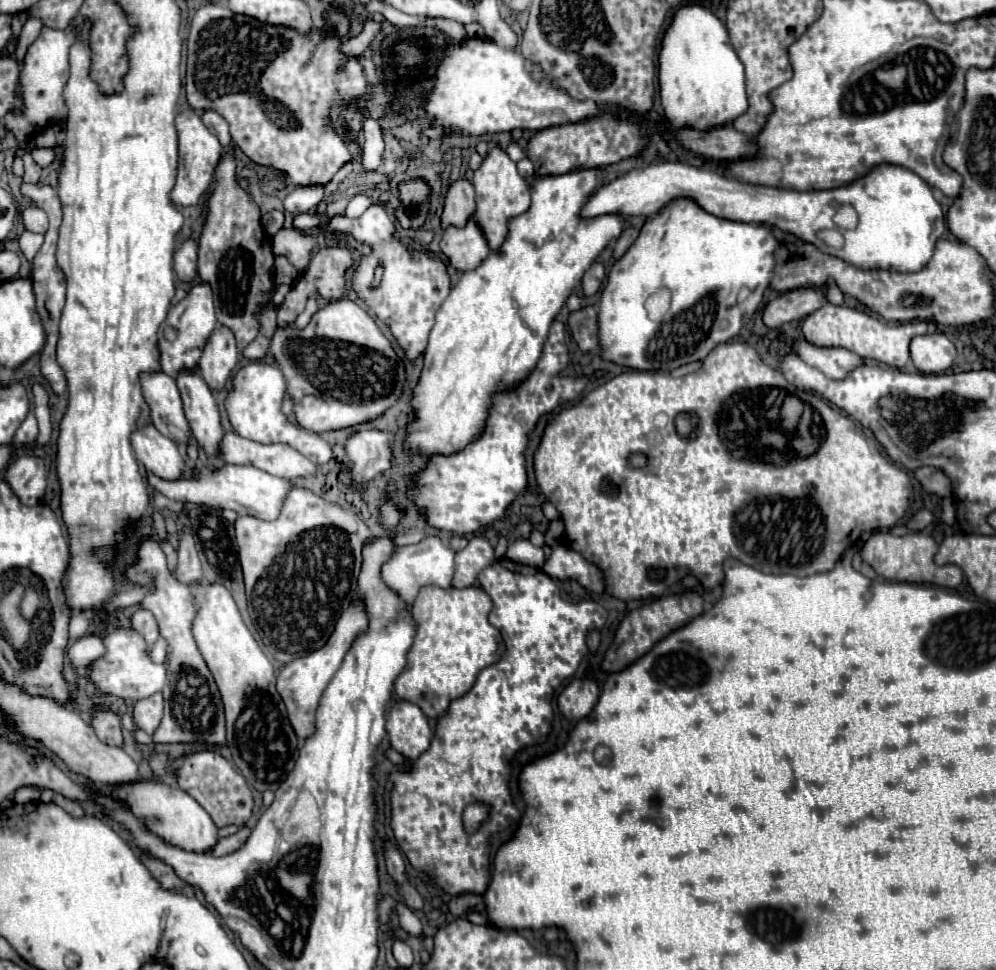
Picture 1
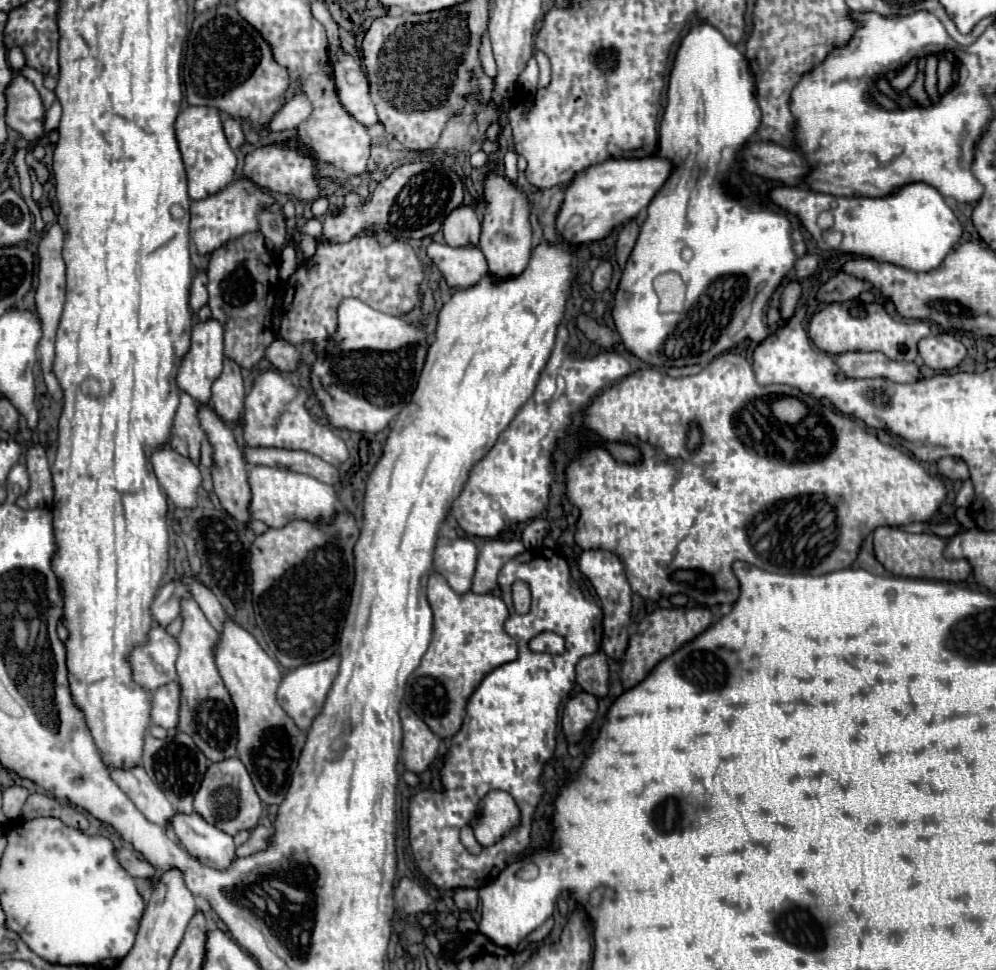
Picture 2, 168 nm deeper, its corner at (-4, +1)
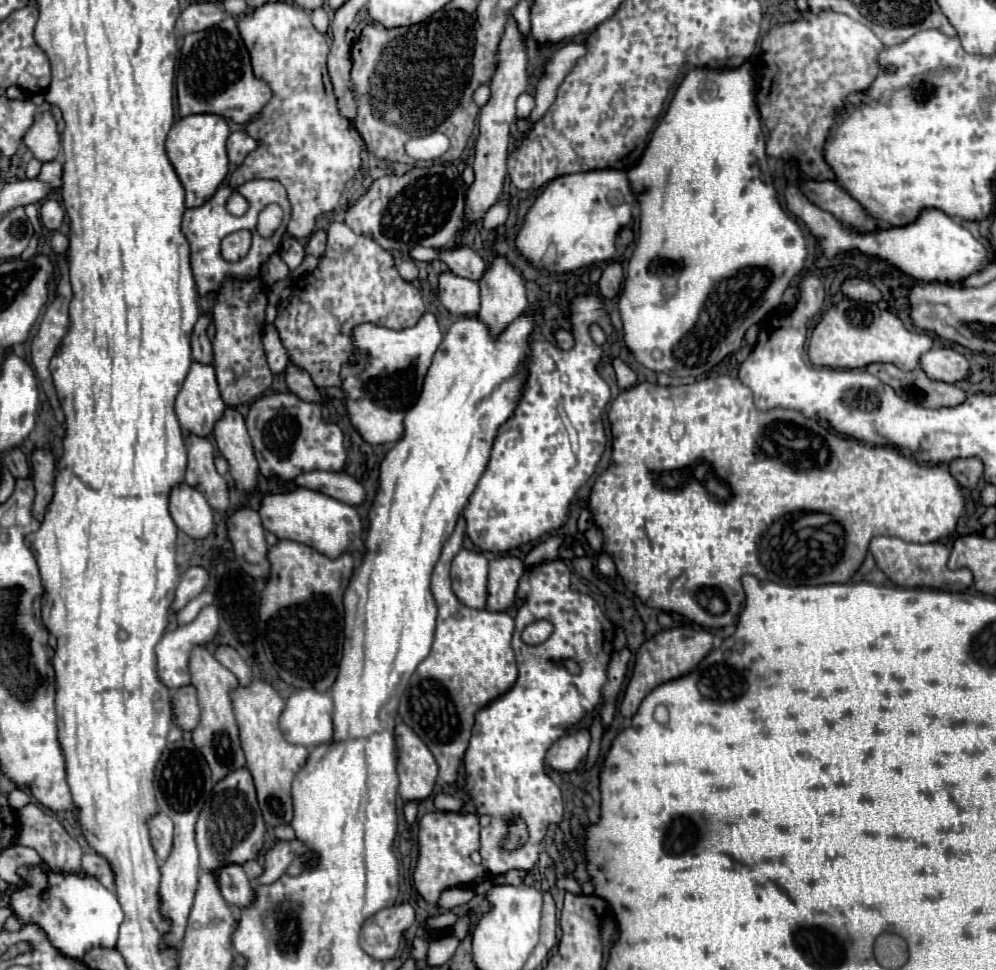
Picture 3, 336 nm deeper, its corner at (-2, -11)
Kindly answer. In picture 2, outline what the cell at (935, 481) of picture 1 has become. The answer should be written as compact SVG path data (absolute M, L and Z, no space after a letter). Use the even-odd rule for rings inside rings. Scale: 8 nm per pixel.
M952 456L940 458L938 468L940 468L940 472L942 472L946 478L950 478L950 480L968 480L968 476L970 476L966 462L960 460L960 458L952 458Z

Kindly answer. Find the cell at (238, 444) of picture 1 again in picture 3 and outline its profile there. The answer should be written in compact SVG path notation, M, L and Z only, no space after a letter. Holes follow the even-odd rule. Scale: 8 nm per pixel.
M312 470L306 474L300 474L294 478L296 486L304 486L316 492L322 492L330 498L336 498L340 502L346 502L350 506L358 506L364 500L364 488L346 472L322 472Z

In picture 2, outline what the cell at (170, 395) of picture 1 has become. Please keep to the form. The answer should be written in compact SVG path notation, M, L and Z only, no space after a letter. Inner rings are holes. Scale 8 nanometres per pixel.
M180 392L180 406L174 418L170 446L180 455L190 458L198 466L200 464L200 444L204 438L206 434L198 422L196 402L188 394Z

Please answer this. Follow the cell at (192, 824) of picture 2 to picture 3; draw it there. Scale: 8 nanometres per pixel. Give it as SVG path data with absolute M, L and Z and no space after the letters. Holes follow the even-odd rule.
M226 864L226 866L218 868L214 874L218 880L220 892L228 904L248 906L252 902L252 898L254 898L252 886L240 864Z

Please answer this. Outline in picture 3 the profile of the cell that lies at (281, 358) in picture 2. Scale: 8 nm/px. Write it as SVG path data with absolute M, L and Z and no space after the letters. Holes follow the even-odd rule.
M288 364L284 378L286 378L288 390L294 392L296 396L300 396L302 400L308 400L308 402L320 402L318 390L316 390L310 374L306 374L306 370L302 370L296 364Z

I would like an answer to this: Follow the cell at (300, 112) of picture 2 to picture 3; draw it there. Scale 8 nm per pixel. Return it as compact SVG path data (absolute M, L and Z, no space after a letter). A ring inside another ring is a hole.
M238 130L238 132L232 132L228 136L226 146L228 146L228 158L230 158L230 162L232 164L242 164L244 158L252 150L256 150L260 146L260 142L256 138L252 138L252 136L248 136L244 130Z

